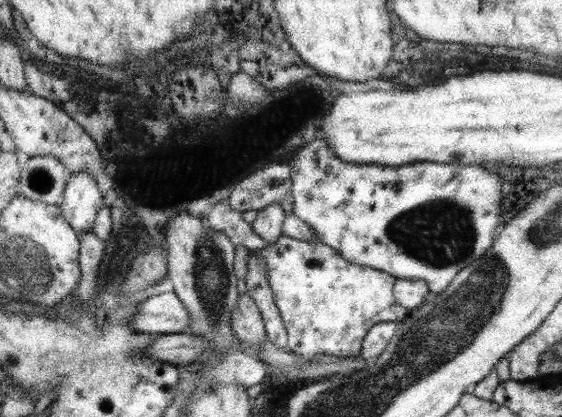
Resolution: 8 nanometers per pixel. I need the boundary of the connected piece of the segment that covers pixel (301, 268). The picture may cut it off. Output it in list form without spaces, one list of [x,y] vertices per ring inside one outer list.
[[[280,236],[264,249],[252,251],[266,262],[269,284],[272,285],[276,304],[288,331],[287,349],[304,359],[316,358],[318,354],[336,357],[360,357],[366,334],[380,322],[399,322],[408,317],[410,309],[397,303],[393,292],[398,279],[389,272],[377,268],[362,267],[342,256],[334,248],[316,240],[315,242]]]

